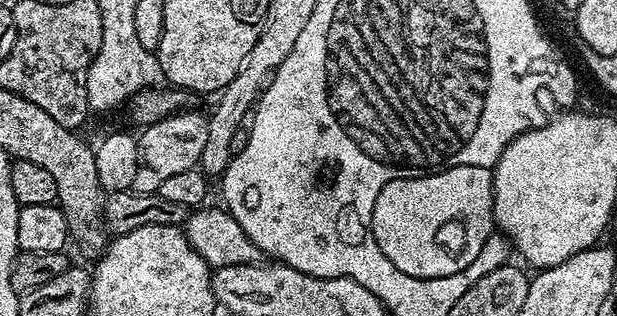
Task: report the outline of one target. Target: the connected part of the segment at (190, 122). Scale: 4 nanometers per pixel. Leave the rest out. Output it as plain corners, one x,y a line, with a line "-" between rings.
193,112
174,113
173,116
156,121
154,125
144,126
140,130
139,156
132,192
156,194
163,179
168,179
170,175
179,175
179,171
198,168
203,146
207,143
209,122
204,112

